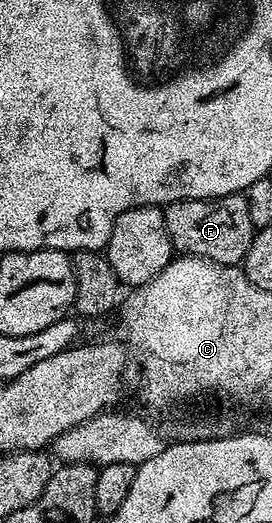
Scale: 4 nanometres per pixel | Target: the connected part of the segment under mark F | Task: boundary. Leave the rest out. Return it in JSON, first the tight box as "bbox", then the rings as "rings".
{"bbox":[164,195,254,265],"rings":[[[244,195],[214,200],[180,200],[164,205],[169,237],[178,253],[217,264],[240,265],[253,241],[254,227]]]}

